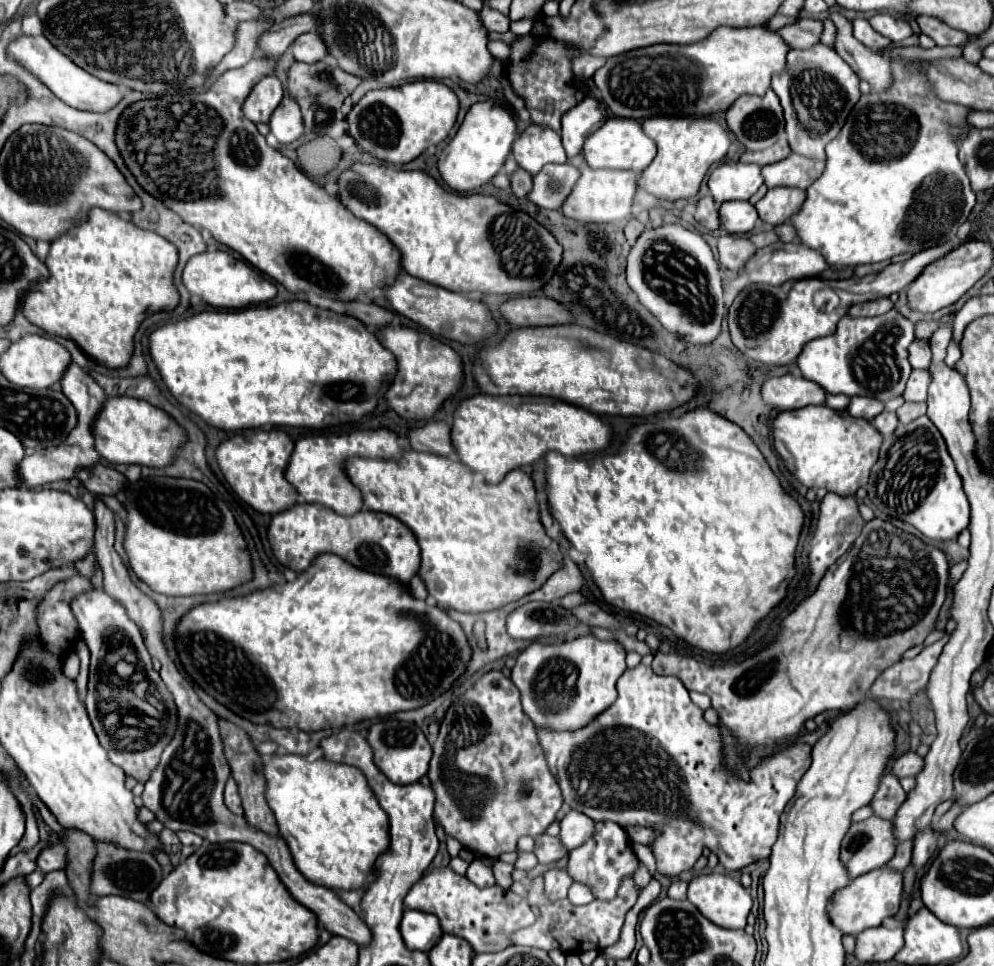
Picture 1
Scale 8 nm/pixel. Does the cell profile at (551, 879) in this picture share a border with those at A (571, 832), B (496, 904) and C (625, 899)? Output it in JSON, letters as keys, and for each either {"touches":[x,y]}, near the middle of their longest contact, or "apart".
{"A":"apart","B":"apart","C":{"touches":[545,894]}}

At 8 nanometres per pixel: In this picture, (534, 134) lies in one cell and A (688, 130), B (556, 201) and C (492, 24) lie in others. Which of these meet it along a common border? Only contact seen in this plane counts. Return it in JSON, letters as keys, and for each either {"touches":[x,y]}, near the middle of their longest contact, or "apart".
{"A":"apart","B":{"touches":[549,164]},"C":"apart"}

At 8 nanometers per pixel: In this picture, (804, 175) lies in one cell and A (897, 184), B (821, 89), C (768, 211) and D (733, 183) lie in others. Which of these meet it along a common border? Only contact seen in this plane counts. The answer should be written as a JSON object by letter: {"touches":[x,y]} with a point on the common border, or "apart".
{"A":{"touches":[819,176]},"B":{"touches":[807,156]},"C":{"touches":[789,187]},"D":{"touches":[761,175]}}

